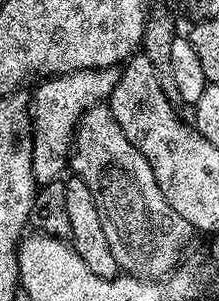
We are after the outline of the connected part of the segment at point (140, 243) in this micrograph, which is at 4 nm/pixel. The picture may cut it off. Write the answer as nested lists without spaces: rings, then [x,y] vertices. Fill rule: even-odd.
[[[102,102],[87,109],[77,123],[77,135],[71,153],[71,172],[76,179],[84,182],[95,198],[95,206],[103,222],[103,234],[107,234],[107,246],[111,246],[111,254],[115,254],[118,269],[122,273],[136,274],[142,278],[168,276],[171,271],[169,260],[176,258],[177,251],[188,242],[189,235],[194,235],[195,229],[179,218],[175,210],[171,210],[167,198],[163,198],[163,190],[159,190],[159,182],[155,182],[155,174],[147,158],[143,158],[143,154],[131,146],[127,134],[119,130],[119,122],[115,122],[108,103]]]

